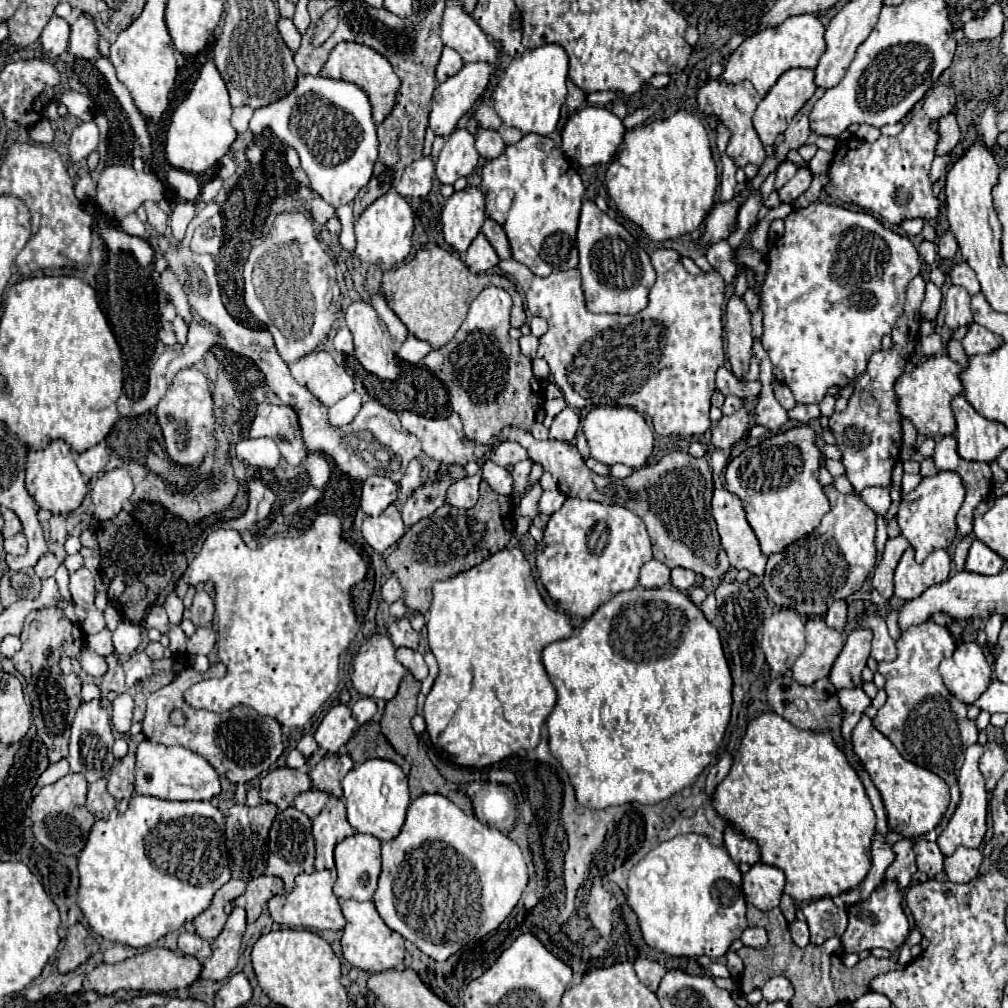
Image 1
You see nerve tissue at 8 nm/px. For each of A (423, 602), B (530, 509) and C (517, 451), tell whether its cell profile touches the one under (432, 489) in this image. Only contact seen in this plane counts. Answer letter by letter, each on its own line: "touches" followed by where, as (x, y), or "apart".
A: touches (424, 517)
B: apart
C: apart

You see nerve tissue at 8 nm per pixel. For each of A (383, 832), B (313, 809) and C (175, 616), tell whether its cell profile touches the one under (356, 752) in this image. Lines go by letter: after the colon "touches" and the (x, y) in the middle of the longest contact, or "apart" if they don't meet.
A: touches (385, 759)
B: apart
C: apart

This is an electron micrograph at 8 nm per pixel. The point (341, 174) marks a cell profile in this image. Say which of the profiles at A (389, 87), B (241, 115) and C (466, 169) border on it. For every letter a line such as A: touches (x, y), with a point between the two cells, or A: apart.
A: touches (356, 86)
B: touches (250, 119)
C: apart

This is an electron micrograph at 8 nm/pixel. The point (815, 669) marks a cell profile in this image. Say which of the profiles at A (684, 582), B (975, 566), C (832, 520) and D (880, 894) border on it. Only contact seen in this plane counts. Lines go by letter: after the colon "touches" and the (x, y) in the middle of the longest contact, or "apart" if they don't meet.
A: apart
B: apart
C: touches (813, 616)
D: apart

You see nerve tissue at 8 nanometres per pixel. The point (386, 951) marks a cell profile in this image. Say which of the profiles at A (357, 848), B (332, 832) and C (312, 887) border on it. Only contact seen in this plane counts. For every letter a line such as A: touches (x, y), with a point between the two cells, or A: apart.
A: touches (356, 900)
B: apart
C: touches (343, 915)

